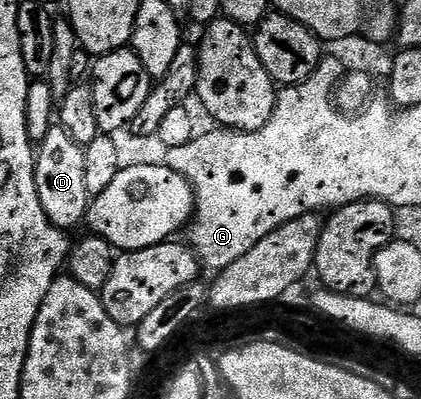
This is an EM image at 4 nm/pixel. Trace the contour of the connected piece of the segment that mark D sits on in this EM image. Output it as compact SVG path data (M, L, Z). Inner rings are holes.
M60 125L51 126L36 147L36 193L40 193L40 205L44 205L48 221L52 221L52 225L56 225L62 233L70 233L73 227L82 227L87 222L92 197L88 193L88 164L84 161L85 156L85 147L81 147Z

